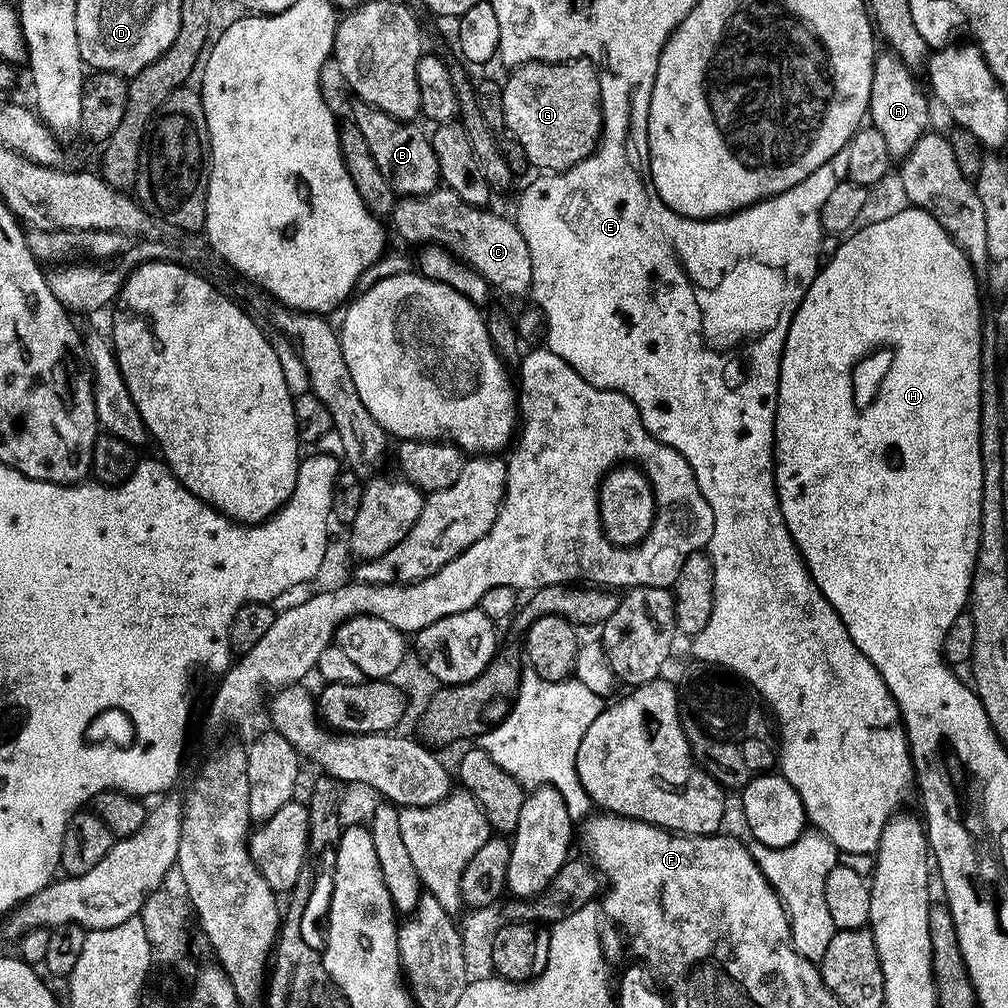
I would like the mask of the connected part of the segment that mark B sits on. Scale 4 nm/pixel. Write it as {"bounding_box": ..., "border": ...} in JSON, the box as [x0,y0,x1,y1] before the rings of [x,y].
{"bounding_box":[352,103,441,197],"border":[[[353,103],[352,120],[356,123],[355,131],[366,138],[366,146],[370,146],[370,154],[374,154],[374,162],[378,162],[378,170],[382,170],[382,178],[397,197],[424,196],[433,192],[441,183],[438,170],[438,158],[434,158],[432,141],[415,127],[415,123],[399,120],[369,104]]]}

